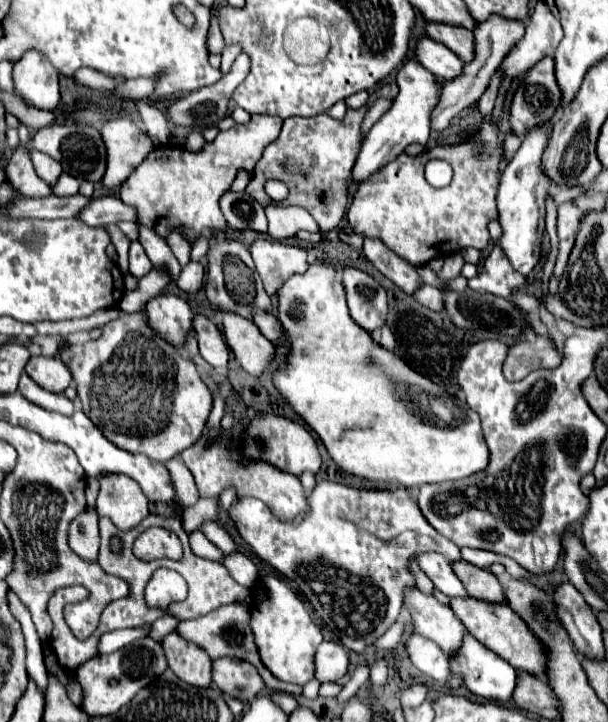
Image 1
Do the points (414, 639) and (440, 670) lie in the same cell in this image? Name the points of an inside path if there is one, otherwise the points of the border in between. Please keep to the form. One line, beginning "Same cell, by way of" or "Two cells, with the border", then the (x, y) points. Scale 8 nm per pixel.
Same cell, by way of (436, 669)

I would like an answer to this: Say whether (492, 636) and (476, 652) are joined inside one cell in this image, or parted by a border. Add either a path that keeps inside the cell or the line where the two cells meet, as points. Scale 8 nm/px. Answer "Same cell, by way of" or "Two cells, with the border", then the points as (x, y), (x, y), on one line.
Two cells, with the border (468, 634), (473, 635), (488, 649), (495, 651), (496, 655), (499, 655), (517, 670)

